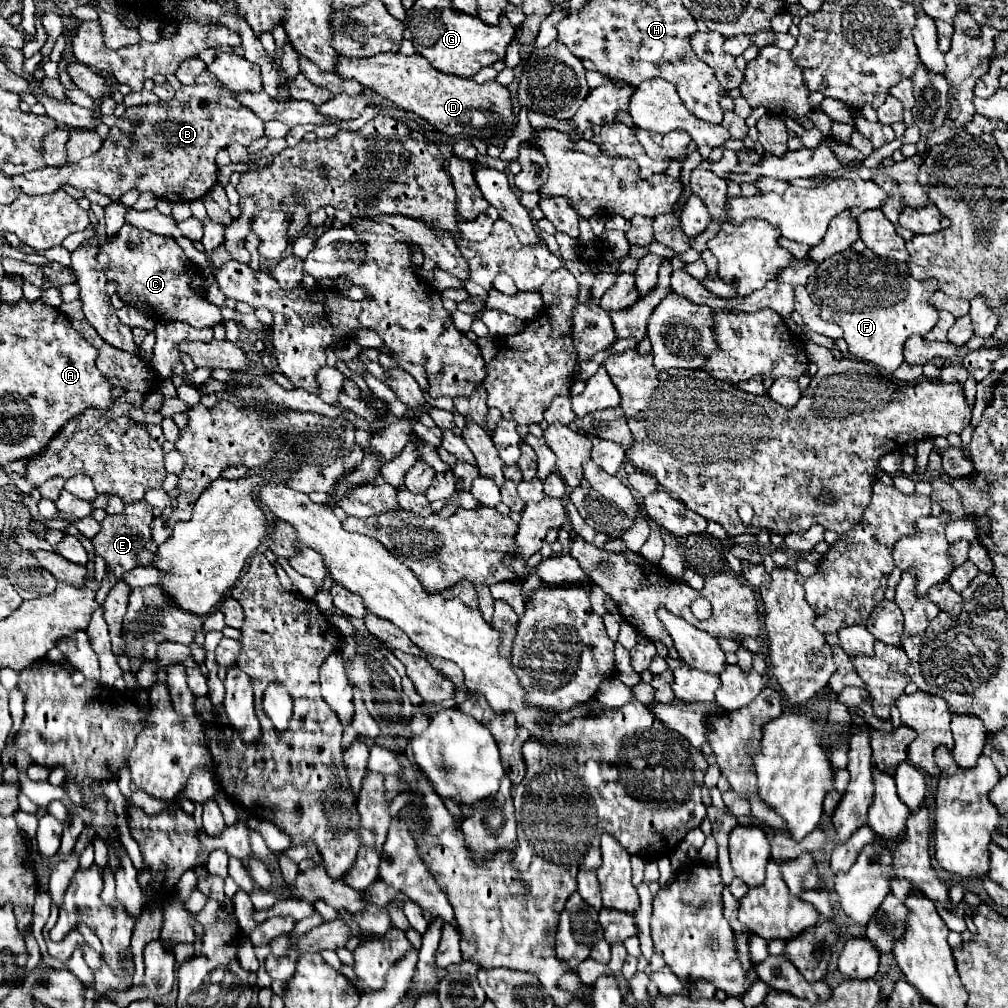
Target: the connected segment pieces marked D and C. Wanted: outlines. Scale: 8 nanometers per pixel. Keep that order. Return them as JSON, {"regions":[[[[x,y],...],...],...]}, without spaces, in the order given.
{"regions":[[[[379,53],[369,59],[337,57],[335,65],[335,73],[343,81],[357,79],[363,87],[371,89],[393,105],[425,117],[435,125],[437,131],[445,135],[487,141],[491,137],[509,137],[513,131],[513,103],[507,87],[499,85],[497,81],[479,85],[473,79],[439,73],[425,57],[417,53],[411,57],[401,53]]],[[[125,223],[113,241],[101,245],[97,261],[101,263],[107,279],[117,283],[121,299],[125,299],[127,305],[143,309],[143,313],[155,321],[185,321],[201,329],[213,327],[223,319],[221,309],[205,299],[203,289],[191,287],[197,267],[171,237],[133,229]]]]}

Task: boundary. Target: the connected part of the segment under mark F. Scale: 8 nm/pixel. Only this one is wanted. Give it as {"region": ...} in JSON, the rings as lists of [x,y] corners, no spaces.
{"region":[[[847,249],[823,261],[819,271],[809,277],[807,291],[817,303],[819,315],[843,329],[851,359],[873,363],[887,373],[903,363],[905,339],[911,335],[923,337],[939,319],[937,309],[927,303],[937,291],[937,283],[933,279],[915,281],[907,275],[905,263],[879,257],[871,249],[861,253]]]}

